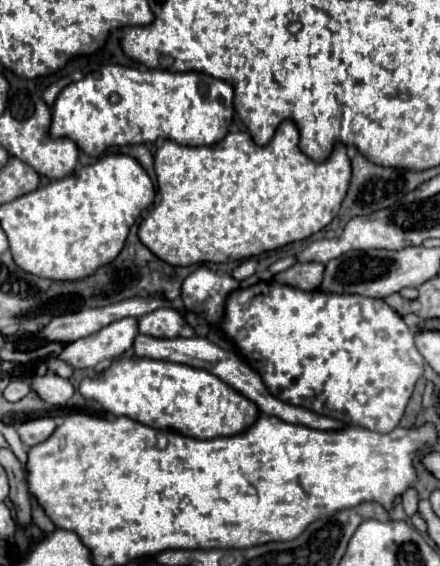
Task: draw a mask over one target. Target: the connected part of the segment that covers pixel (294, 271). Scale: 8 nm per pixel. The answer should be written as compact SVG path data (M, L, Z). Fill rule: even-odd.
M313 261L311 263L295 263L287 271L277 273L275 281L299 287L303 291L315 291L315 289L319 289L319 285L323 281L323 269L325 269L323 263L313 263Z

